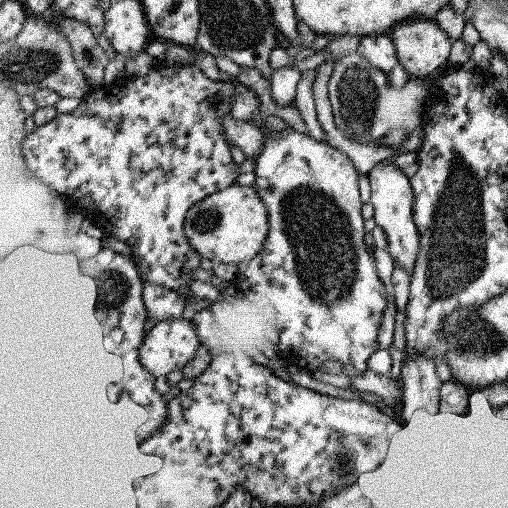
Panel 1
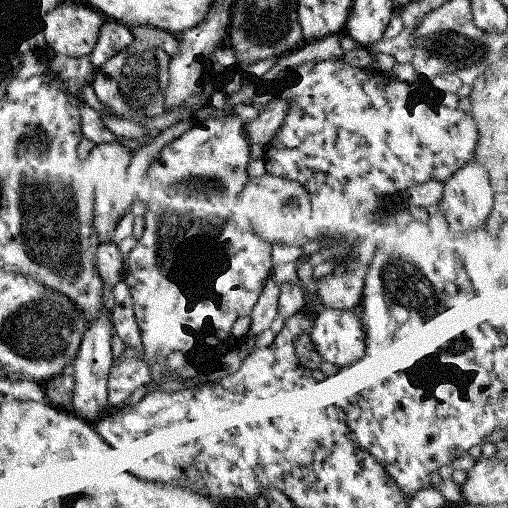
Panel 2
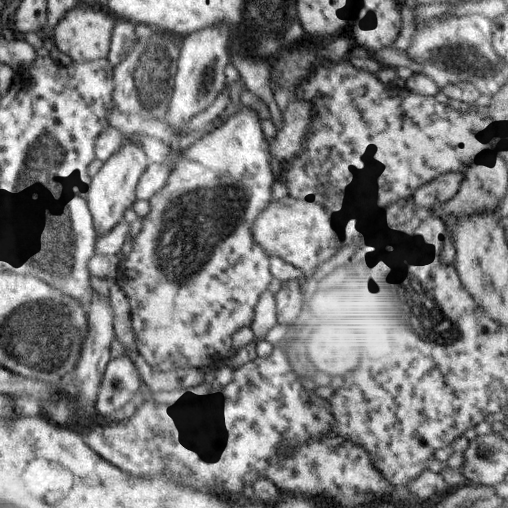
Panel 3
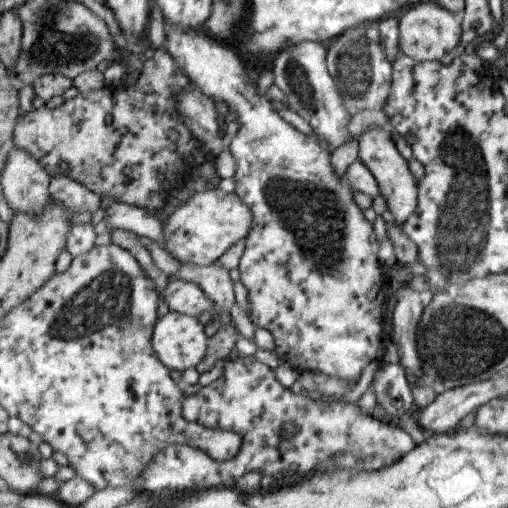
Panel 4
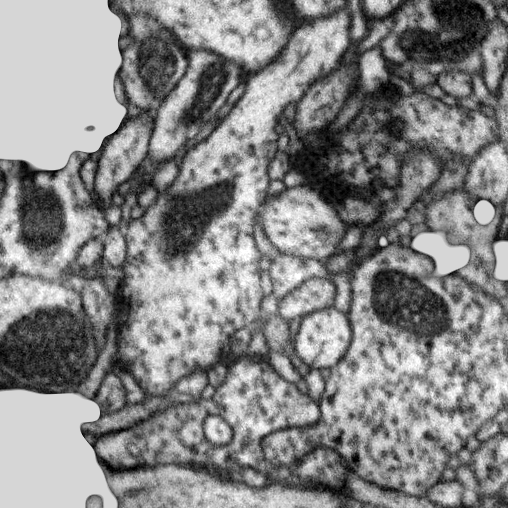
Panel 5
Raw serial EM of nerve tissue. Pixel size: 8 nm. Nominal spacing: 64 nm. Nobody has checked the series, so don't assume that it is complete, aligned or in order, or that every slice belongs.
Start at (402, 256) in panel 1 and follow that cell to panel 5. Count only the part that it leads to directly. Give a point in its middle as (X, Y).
(123, 152)

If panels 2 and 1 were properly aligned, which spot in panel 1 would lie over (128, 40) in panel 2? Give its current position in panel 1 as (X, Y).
(368, 49)

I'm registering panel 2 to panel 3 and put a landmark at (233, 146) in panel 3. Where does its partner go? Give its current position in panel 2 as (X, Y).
(221, 135)

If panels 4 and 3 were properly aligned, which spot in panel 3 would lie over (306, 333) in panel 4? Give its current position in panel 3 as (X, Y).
(200, 330)

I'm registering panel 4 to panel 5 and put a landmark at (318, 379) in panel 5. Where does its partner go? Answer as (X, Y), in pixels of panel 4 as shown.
(187, 379)

